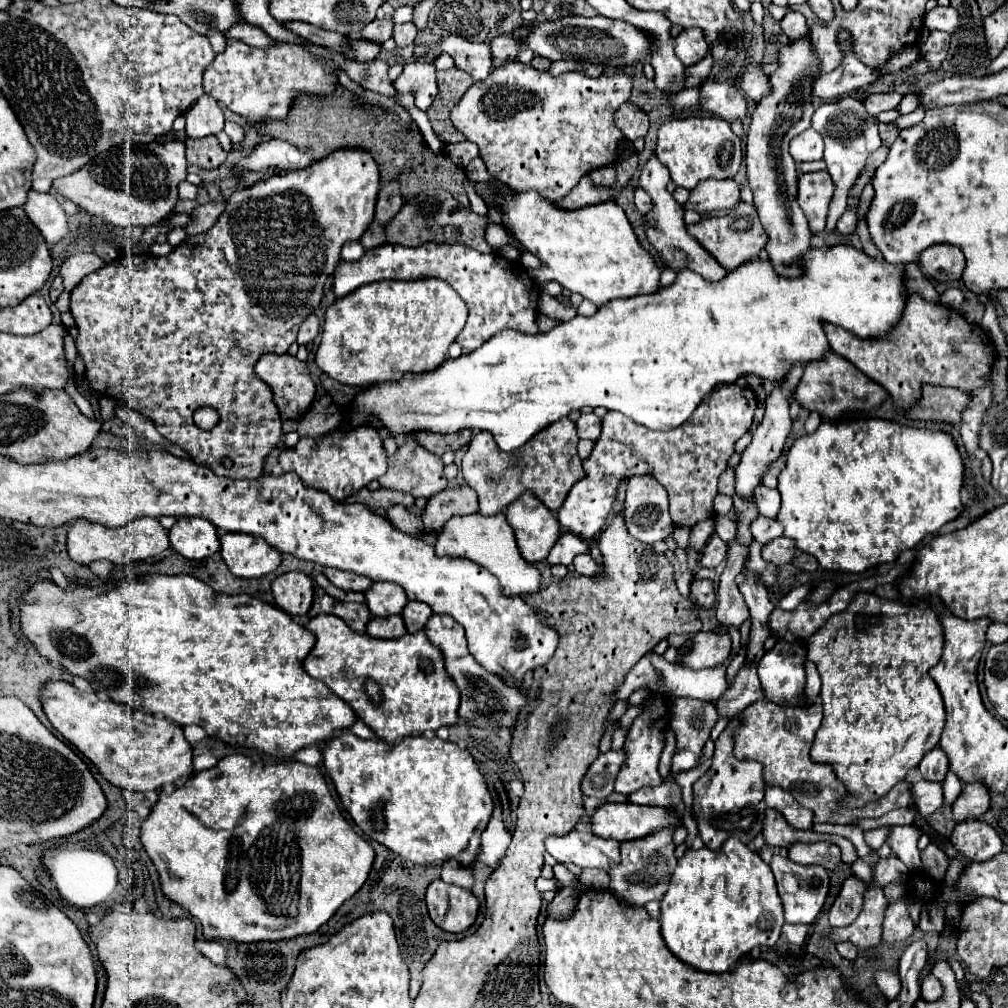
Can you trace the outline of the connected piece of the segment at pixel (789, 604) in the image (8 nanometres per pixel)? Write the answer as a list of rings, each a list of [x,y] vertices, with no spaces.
[[[805,584],[795,588],[792,592],[782,598],[779,606],[786,611],[794,610],[804,601],[805,597],[810,593],[810,590],[810,586]]]

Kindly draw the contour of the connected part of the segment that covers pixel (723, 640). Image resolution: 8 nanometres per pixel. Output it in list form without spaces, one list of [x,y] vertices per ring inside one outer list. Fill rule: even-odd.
[[[698,632],[692,640],[694,646],[684,658],[684,666],[692,670],[718,666],[730,656],[732,640],[728,632]]]

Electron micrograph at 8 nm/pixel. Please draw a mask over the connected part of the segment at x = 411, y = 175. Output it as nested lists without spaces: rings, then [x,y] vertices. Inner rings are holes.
[[[340,86],[332,96],[320,96],[320,98],[302,96],[292,106],[286,120],[280,120],[280,122],[266,120],[262,126],[262,132],[266,132],[272,138],[288,140],[300,150],[310,150],[314,162],[322,160],[326,154],[334,150],[360,148],[376,160],[380,168],[380,176],[382,176],[380,186],[384,186],[390,180],[396,180],[404,200],[418,196],[426,188],[442,188],[442,190],[450,190],[452,196],[462,206],[470,206],[470,200],[464,192],[466,172],[460,166],[456,166],[448,158],[448,154],[436,156],[430,152],[430,148],[424,148],[422,144],[424,140],[420,132],[402,134],[402,128],[408,124],[410,124],[410,114],[406,112],[406,108],[396,104],[390,96],[366,90],[364,96],[354,98],[350,90]],[[364,102],[372,104],[372,108],[368,110],[368,106],[366,108],[358,106]]]

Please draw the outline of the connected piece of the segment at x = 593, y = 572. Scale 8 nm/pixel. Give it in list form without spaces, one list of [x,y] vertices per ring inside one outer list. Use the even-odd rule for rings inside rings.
[[[580,554],[580,556],[576,556],[576,558],[574,558],[574,568],[576,568],[576,572],[582,574],[582,576],[590,576],[590,578],[602,576],[602,566],[596,564],[590,554]]]

